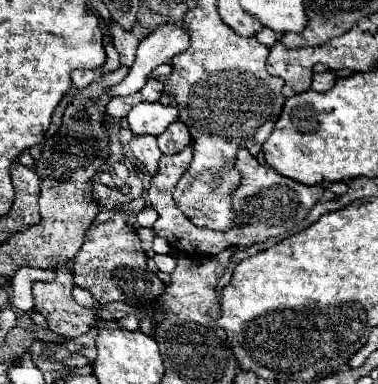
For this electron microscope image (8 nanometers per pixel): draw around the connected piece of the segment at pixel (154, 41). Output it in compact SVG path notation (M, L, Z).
M167 22L167 24L157 26L147 38L139 42L135 64L131 66L125 80L113 86L113 94L139 92L145 86L151 70L171 60L175 54L185 52L189 48L189 40L191 38L183 22L175 22L175 24Z

